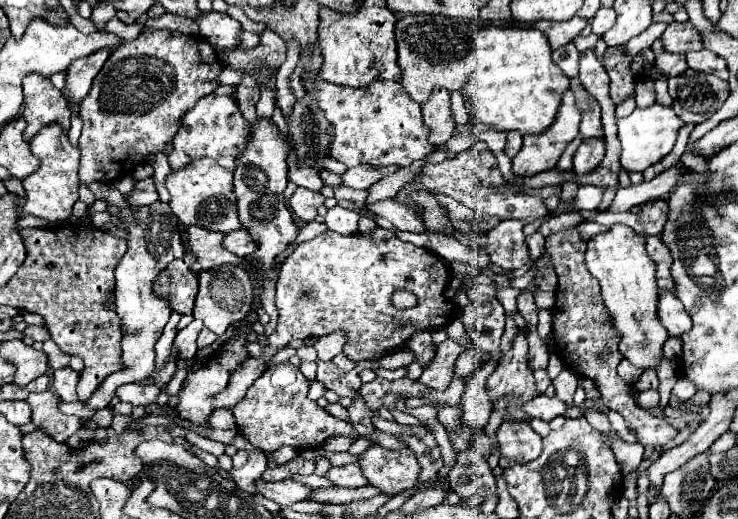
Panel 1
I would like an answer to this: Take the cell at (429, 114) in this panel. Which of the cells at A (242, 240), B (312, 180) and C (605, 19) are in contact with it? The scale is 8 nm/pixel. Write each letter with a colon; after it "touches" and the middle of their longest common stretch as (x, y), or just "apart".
A: apart
B: apart
C: apart

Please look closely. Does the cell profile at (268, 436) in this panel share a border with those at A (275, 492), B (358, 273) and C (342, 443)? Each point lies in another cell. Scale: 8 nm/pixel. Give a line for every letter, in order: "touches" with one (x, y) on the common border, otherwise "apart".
A: apart
B: touches (251, 385)
C: touches (337, 435)

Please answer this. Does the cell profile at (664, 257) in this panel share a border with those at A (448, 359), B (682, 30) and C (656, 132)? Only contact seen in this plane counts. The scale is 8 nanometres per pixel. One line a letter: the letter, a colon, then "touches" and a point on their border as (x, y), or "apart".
A: apart
B: apart
C: apart

